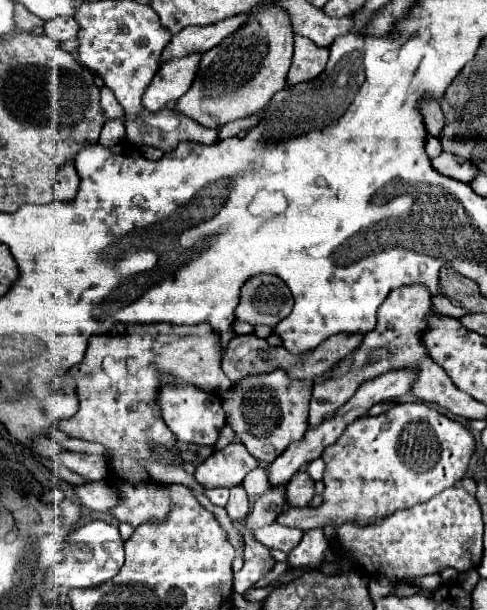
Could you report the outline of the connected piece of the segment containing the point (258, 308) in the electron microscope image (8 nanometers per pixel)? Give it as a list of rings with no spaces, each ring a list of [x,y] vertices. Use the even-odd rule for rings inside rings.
[[[260,274],[242,286],[236,318],[252,326],[276,326],[292,312],[292,306],[294,300],[288,286],[278,276]]]

